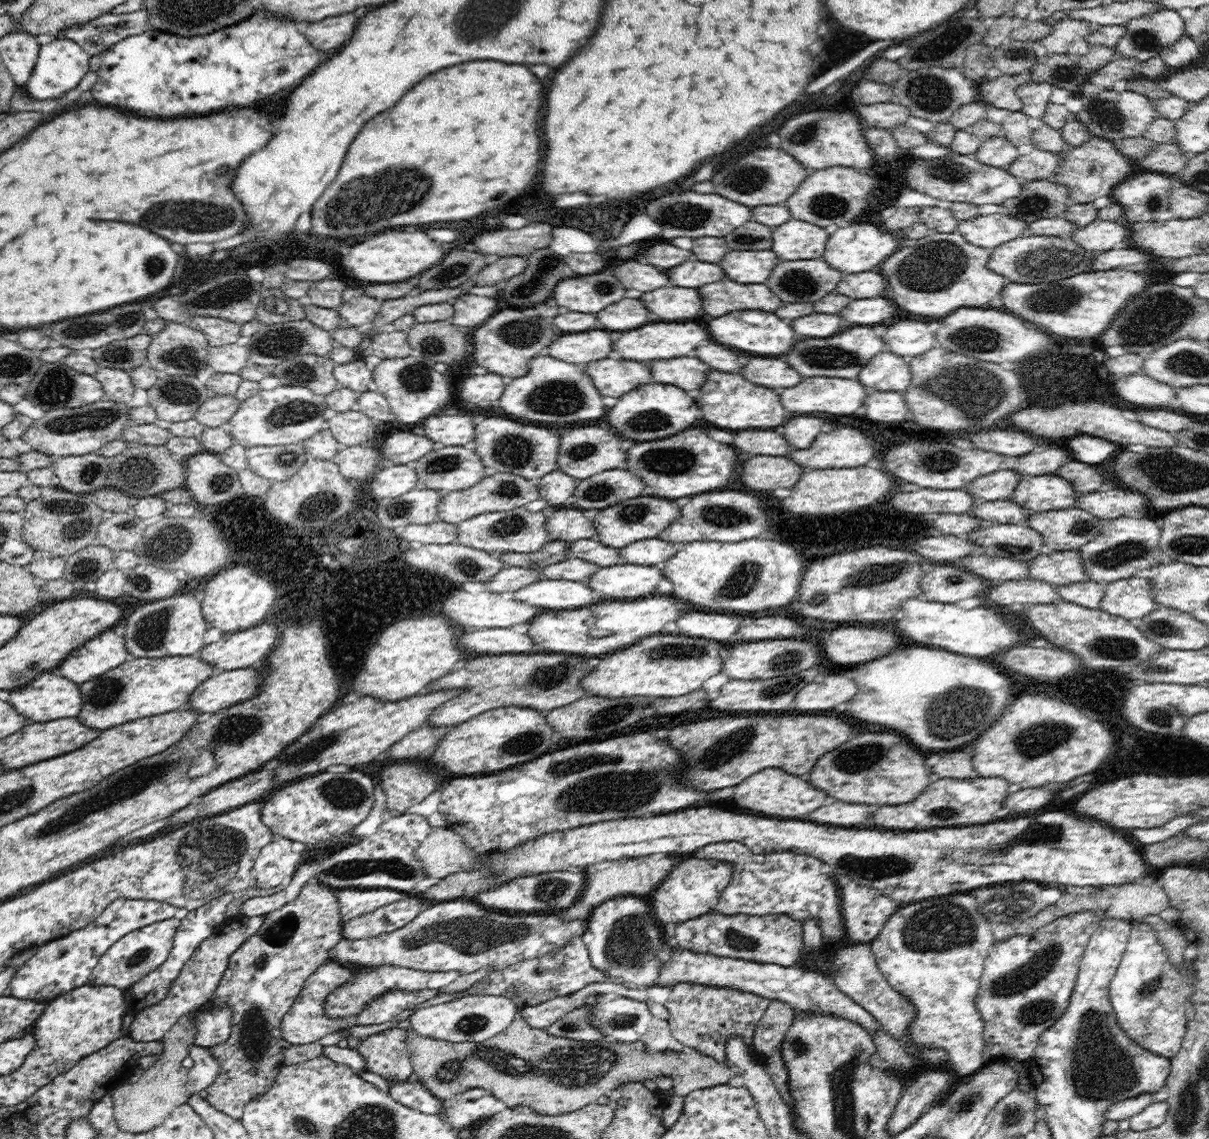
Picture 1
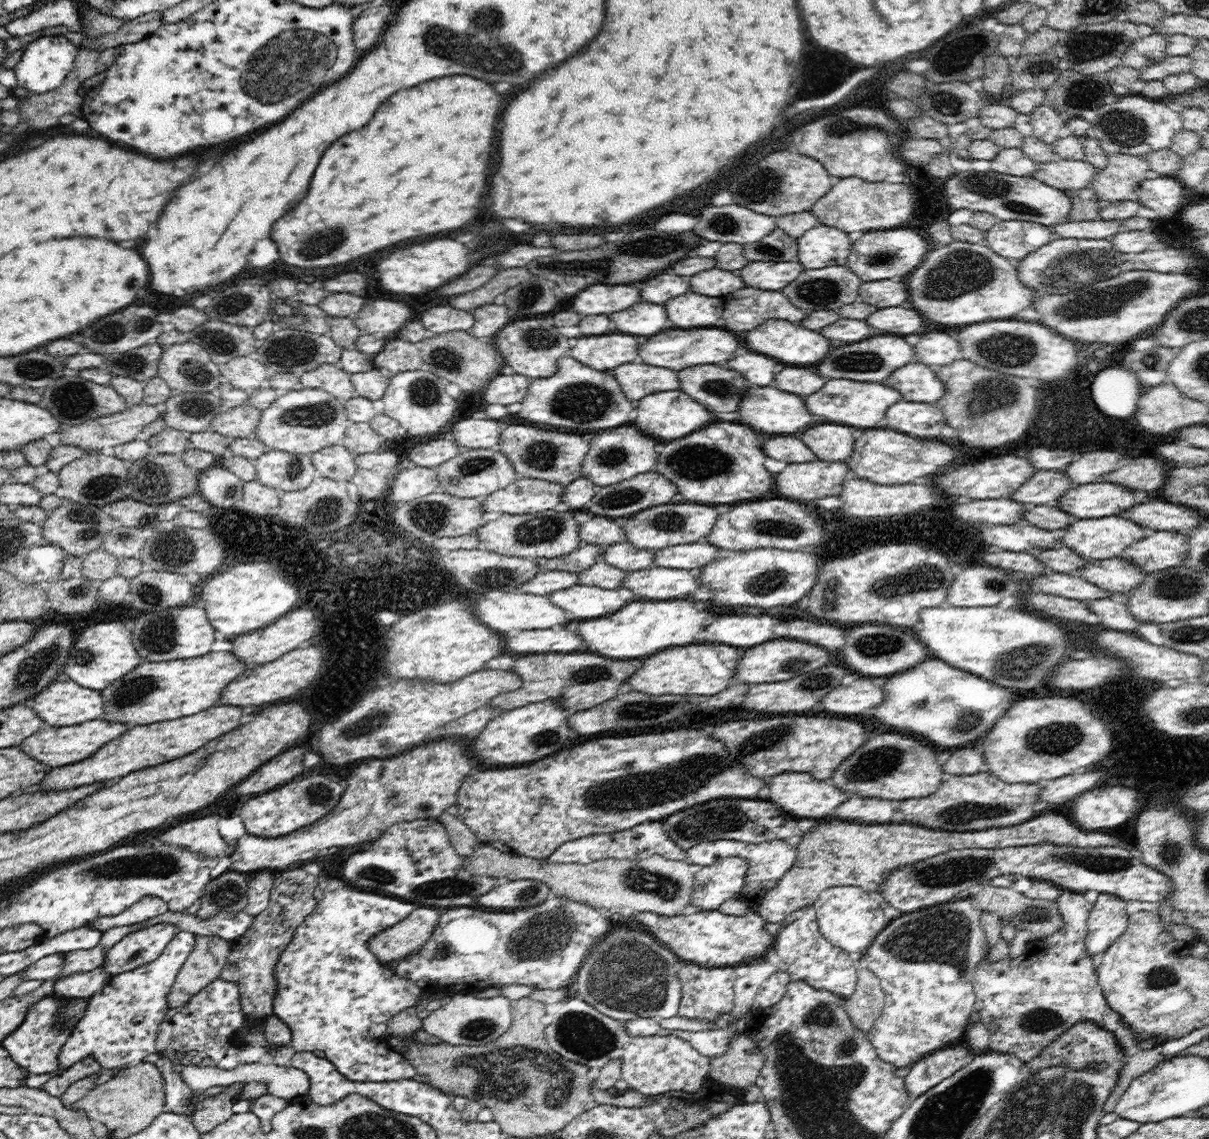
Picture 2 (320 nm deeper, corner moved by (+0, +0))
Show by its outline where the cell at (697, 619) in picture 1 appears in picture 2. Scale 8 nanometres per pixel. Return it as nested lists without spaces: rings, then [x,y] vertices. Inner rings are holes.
[[[731,614],[719,617],[704,630],[708,642],[726,644],[744,651],[774,640],[774,628],[779,622],[772,616]]]

